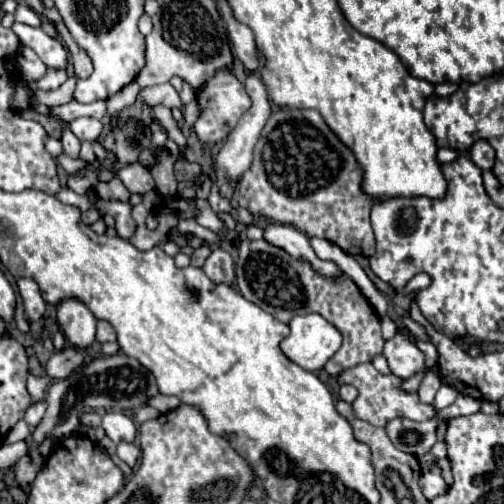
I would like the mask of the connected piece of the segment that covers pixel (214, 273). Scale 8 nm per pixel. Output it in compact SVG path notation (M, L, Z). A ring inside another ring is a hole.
M222 248L212 250L212 254L206 258L202 268L212 278L212 282L226 282L226 284L234 282L234 262L232 262L232 256L226 250L222 250Z

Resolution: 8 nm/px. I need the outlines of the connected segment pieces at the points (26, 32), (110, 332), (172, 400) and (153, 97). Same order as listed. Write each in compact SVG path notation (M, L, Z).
M14 24L12 30L16 36L22 40L24 46L32 48L38 58L48 66L48 68L66 68L66 50L60 40L50 38L48 34L42 34L40 28L32 28L26 24Z
M100 320L100 322L96 324L96 342L98 342L98 344L104 344L104 342L114 342L114 340L116 340L114 328L112 328L108 322Z
M158 394L158 396L154 396L152 400L148 400L148 404L154 406L156 410L160 410L160 412L164 414L164 412L170 412L170 410L178 408L178 406L180 406L180 400L178 400L176 396L164 396L164 394Z
M158 84L146 90L140 90L140 98L152 108L156 104L168 106L168 108L182 108L182 102L178 98L178 92L170 84Z

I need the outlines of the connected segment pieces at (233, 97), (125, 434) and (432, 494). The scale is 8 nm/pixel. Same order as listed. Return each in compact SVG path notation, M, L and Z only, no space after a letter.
M222 70L222 72L216 72L216 76L210 78L206 82L206 86L198 92L198 104L202 108L202 114L200 114L198 122L194 124L194 130L202 142L214 144L214 142L226 138L232 132L232 128L236 126L238 118L250 108L250 96L246 94L244 84L240 84L232 72Z
M108 412L102 418L102 428L110 440L118 442L132 442L136 436L136 426L130 416L122 412Z
M424 472L420 476L420 488L422 488L422 492L428 500L432 500L432 498L436 498L436 496L440 496L448 490L448 486L446 486L444 478L440 476L440 472Z

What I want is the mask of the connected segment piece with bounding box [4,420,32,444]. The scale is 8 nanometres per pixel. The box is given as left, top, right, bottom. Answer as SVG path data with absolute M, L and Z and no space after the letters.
M20 420L10 432L8 432L8 436L6 436L6 444L12 444L12 442L18 442L18 440L28 440L30 438L30 428L28 428L28 424L24 422L24 420Z

